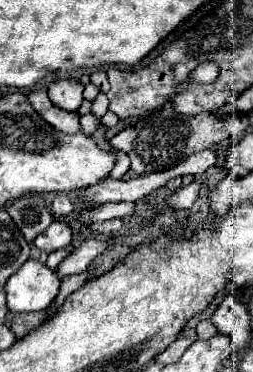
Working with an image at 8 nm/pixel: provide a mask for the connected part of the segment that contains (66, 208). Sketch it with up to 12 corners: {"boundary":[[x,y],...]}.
{"boundary":[[65,195],[55,197],[51,213],[55,217],[71,215],[73,203]]}

